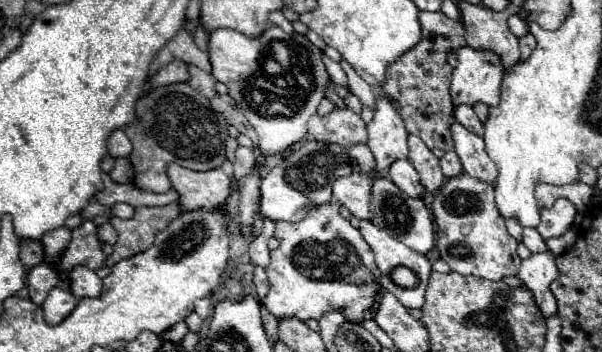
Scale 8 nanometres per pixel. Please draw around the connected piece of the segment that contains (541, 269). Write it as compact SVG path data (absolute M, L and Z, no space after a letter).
M548 251L530 255L522 261L518 277L524 281L524 285L528 285L528 289L532 289L532 297L540 313L544 313L544 319L552 317L556 313L556 299L548 285L558 277L554 255Z

